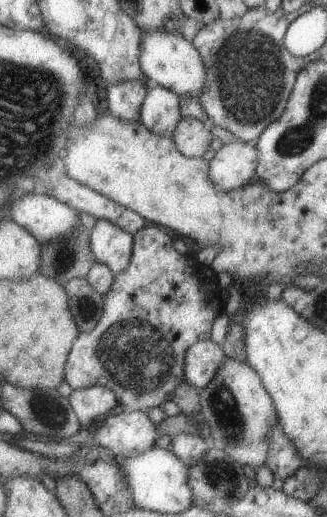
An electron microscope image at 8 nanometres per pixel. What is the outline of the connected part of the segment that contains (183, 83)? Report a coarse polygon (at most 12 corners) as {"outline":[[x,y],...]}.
{"outline":[[166,30],[141,32],[147,81],[200,98],[206,70],[194,45]]}

